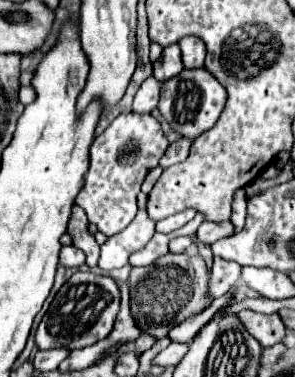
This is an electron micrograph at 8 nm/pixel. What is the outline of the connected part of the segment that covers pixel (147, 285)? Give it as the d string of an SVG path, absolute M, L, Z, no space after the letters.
M164 255L160 257L154 265L148 267L134 267L130 273L130 305L132 305L132 315L136 317L138 327L142 331L154 335L154 337L166 337L168 331L184 321L186 317L192 317L200 311L206 309L206 279L208 279L208 269L204 265L204 259L200 255Z

